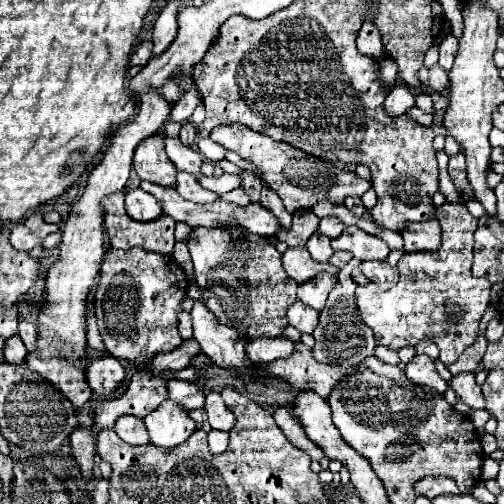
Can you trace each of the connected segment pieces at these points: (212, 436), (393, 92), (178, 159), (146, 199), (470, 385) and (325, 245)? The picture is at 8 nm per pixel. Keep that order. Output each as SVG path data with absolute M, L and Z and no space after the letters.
M212 429L208 433L208 447L212 453L222 453L226 449L226 445L228 445L228 433L226 431Z
M396 85L390 89L390 93L386 95L386 101L384 101L384 109L388 111L388 115L392 117L398 117L398 115L404 115L406 109L410 109L414 105L414 95L410 91L410 87L406 85Z
M166 139L166 153L170 161L176 165L176 169L184 169L186 173L200 177L202 175L202 155L194 151L192 147L182 145L178 139Z
M140 187L125 193L124 204L126 213L136 221L154 221L158 215L162 215L158 199Z
M458 373L450 379L448 385L454 389L456 397L462 403L470 405L472 409L484 409L484 397L480 387L474 381L474 373Z
M314 233L312 239L308 239L306 243L306 249L310 251L312 259L318 261L318 263L324 263L332 257L332 247L330 247L330 239L326 235L320 235L320 233Z

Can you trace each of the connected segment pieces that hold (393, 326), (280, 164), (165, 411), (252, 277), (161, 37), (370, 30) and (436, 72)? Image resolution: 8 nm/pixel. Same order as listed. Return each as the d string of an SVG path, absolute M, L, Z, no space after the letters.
M444 203L436 211L442 227L442 245L436 253L404 253L398 269L398 283L382 291L376 283L360 285L356 289L356 303L360 315L380 345L400 349L416 345L418 341L432 341L440 349L440 361L448 367L458 355L472 347L478 339L480 319L490 303L490 283L470 273L474 231L478 219L466 209L466 203Z
M234 123L234 125L214 127L210 139L224 145L226 149L236 151L242 159L256 165L256 169L264 175L264 183L268 183L268 187L272 187L278 193L288 213L312 209L322 199L328 199L334 205L342 205L346 197L350 195L362 197L370 189L370 183L358 177L354 171L344 171L338 165L332 165L332 161L312 157L284 141L274 141L262 133L256 133L246 125Z
M164 401L144 417L144 423L150 433L150 443L164 449L184 443L196 429L196 423L190 419L188 411L174 401Z
M196 227L188 239L188 249L194 261L196 281L202 289L202 301L204 305L218 317L222 325L234 327L240 335L246 339L254 337L284 337L284 329L288 327L288 321L284 313L288 311L288 305L296 301L296 289L298 283L292 281L282 267L282 255L276 251L274 245L268 245L262 237L256 237L248 233L246 229L206 229Z
M168 1L168 5L162 9L160 17L156 19L154 35L152 35L152 43L154 43L152 55L154 57L162 55L170 47L170 43L174 41L174 37L178 33L178 21L176 21L178 7L180 7L180 1Z
M366 21L356 37L356 47L362 55L372 57L372 59L382 59L384 57L384 47L380 41L380 31L372 21Z
M440 65L430 67L430 87L438 93L444 93L450 87L448 85L448 73Z

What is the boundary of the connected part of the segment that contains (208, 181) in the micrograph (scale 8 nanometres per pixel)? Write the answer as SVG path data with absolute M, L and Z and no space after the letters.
M224 173L222 177L200 177L198 183L200 183L202 187L206 187L206 189L218 193L218 195L222 195L222 193L226 193L226 191L236 189L236 187L240 185L240 177L238 177L238 175L226 175L226 173Z

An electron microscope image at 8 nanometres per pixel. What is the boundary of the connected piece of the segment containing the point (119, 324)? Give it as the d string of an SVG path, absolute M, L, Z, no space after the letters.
M138 247L128 251L114 249L104 255L96 289L96 315L108 353L130 363L146 363L154 355L182 345L176 319L182 311L180 301L186 295L186 287L186 273L170 255L160 255Z

